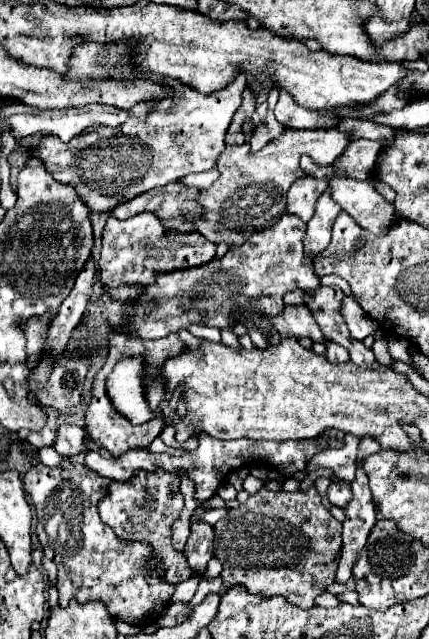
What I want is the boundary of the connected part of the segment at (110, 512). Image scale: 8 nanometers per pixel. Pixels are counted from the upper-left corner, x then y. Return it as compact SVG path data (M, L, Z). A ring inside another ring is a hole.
M138 471L138 475L134 475L132 481L112 481L106 489L106 495L98 503L102 523L110 525L114 529L114 533L118 535L118 539L122 539L122 541L146 539L146 543L150 543L150 547L154 547L154 559L150 559L150 563L158 563L158 559L162 559L162 567L166 567L166 581L174 587L178 583L190 579L190 575L194 575L194 571L186 563L186 555L172 547L172 525L178 521L180 511L184 507L184 499L180 495L178 485L180 485L180 479L176 477L176 473L170 473L170 471Z

